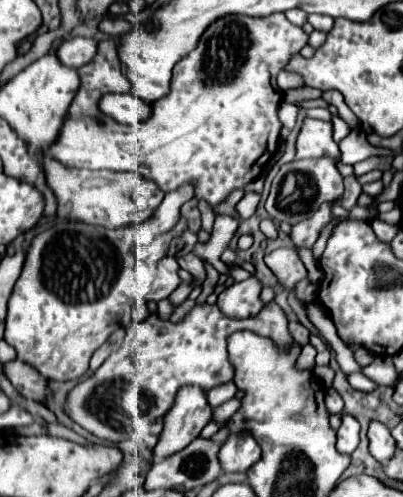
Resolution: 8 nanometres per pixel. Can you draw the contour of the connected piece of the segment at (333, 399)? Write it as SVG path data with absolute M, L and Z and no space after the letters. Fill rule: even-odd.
M329 388L329 390L325 392L325 406L327 406L327 412L329 412L331 416L343 410L343 402L341 402L341 396L339 396L339 394L337 394L333 388Z

